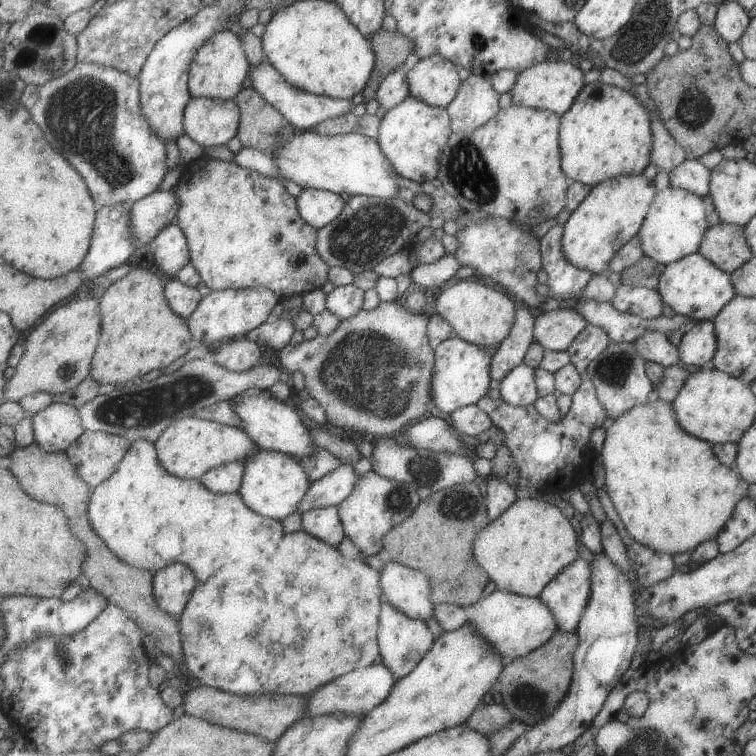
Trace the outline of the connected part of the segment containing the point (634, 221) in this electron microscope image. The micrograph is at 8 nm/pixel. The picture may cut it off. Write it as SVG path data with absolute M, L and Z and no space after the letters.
M642 172L608 178L590 187L587 196L571 211L563 224L561 244L565 258L573 266L593 275L606 273L609 259L638 233L656 194L653 181L645 178Z

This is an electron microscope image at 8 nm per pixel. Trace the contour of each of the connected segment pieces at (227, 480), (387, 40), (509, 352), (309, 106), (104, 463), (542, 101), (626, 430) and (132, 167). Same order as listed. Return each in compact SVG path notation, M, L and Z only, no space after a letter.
M233 461L229 464L212 468L200 480L216 493L239 493L246 475L246 464Z
M397 28L394 31L380 30L371 36L376 52L377 69L373 71L368 86L363 92L364 102L378 98L380 84L395 69L403 66L407 58L416 50L413 39L405 36Z
M525 307L516 308L516 318L509 336L491 352L490 375L497 382L522 364L527 347L534 341L532 328L535 315L530 308Z
M267 58L250 68L249 77L252 86L265 97L265 100L269 101L269 104L284 113L298 130L315 130L320 122L353 112L354 106L349 99L334 99L325 95L316 95L293 86Z
M86 430L66 453L79 476L90 487L96 488L117 472L132 444L127 437Z
M541 61L518 72L508 93L515 106L549 111L561 116L566 110L569 110L574 96L577 96L584 85L583 74L584 72L579 69L579 66L574 66L569 61Z
M656 397L649 398L647 403L635 405L627 412L621 414L620 417L607 421L604 425L604 431L605 436L600 453L602 456L601 462L604 470L604 489L607 496L611 499L611 502L619 515L620 521L623 523L623 526L626 528L629 536L635 540L635 542L641 544L641 546L650 548L655 552L668 554L669 556L675 556L681 554L681 552L692 551L698 544L701 544L706 540L715 540L717 533L724 527L725 521L728 518L731 518L733 509L736 507L737 502L739 502L742 498L747 497L748 483L746 483L739 476L737 470L733 467L721 464L719 459L711 450L712 445L708 442L683 432L675 420L671 405L660 401Z
M78 61L77 66L67 74L50 80L43 86L28 84L24 88L24 93L22 94L20 101L33 113L37 124L40 124L45 136L47 136L49 144L53 144L53 148L57 148L57 152L61 152L61 154L63 154L63 156L65 156L65 158L67 158L67 160L69 160L69 162L71 162L71 164L83 174L87 181L89 190L92 192L93 198L96 200L98 208L102 208L105 205L119 203L130 205L137 202L139 199L144 199L147 195L153 194L165 180L167 174L167 146L164 140L156 132L153 132L147 117L142 111L140 84L140 79L133 78L131 75L128 75L127 72L121 72L120 69L97 63Z

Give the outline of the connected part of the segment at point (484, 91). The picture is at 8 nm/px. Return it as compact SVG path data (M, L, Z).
M471 74L462 81L457 98L447 107L449 114L452 116L452 129L454 132L473 132L477 127L487 123L500 110L497 106L499 95L491 87L491 81L486 75Z

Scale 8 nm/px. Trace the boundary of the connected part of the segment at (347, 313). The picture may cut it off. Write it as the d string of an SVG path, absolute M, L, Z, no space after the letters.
M353 282L335 287L325 299L325 308L337 313L342 320L345 320L355 316L364 308L366 292Z

